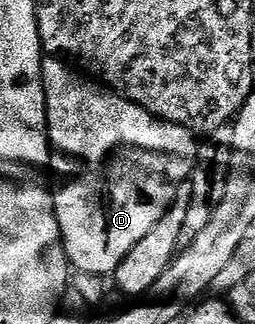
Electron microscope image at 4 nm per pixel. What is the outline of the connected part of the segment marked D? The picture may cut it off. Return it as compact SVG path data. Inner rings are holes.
M42 59L41 81L45 91L45 124L49 128L49 142L54 153L62 152L65 155L54 155L51 160L51 168L52 171L57 171L61 176L69 176L53 192L53 212L57 215L59 222L61 244L65 247L65 256L76 271L78 268L79 271L86 272L89 276L108 277L119 266L119 262L123 262L123 258L127 258L127 253L152 230L155 222L159 222L159 218L163 218L163 214L169 209L175 198L177 187L188 181L197 161L198 141L195 139L194 133L189 132L183 126L152 116L150 112L143 110L138 104L128 100L127 97L119 96L116 92L104 86L98 86L92 79L86 78L80 71L74 70L66 64L64 60Z

